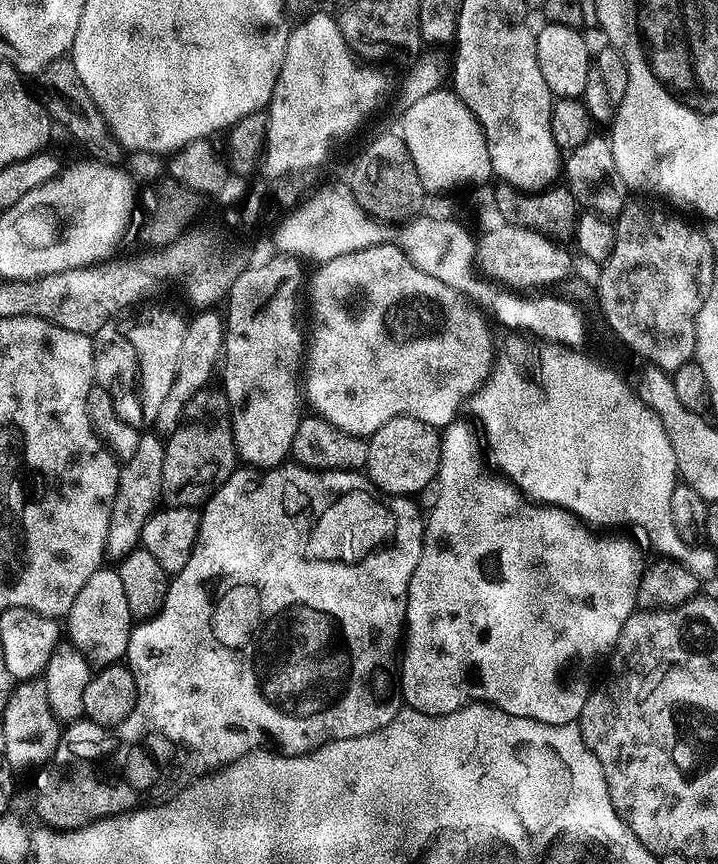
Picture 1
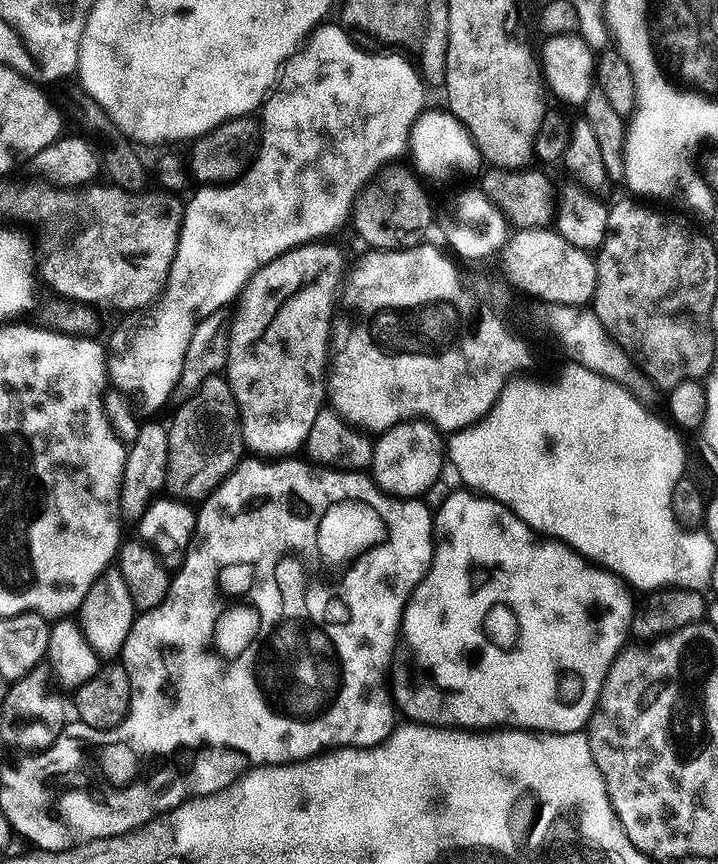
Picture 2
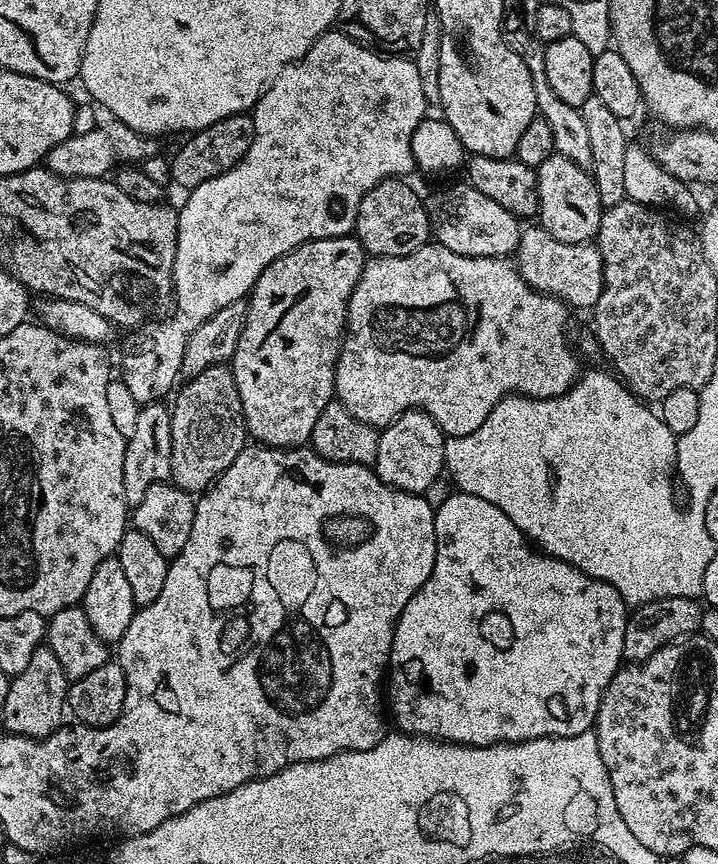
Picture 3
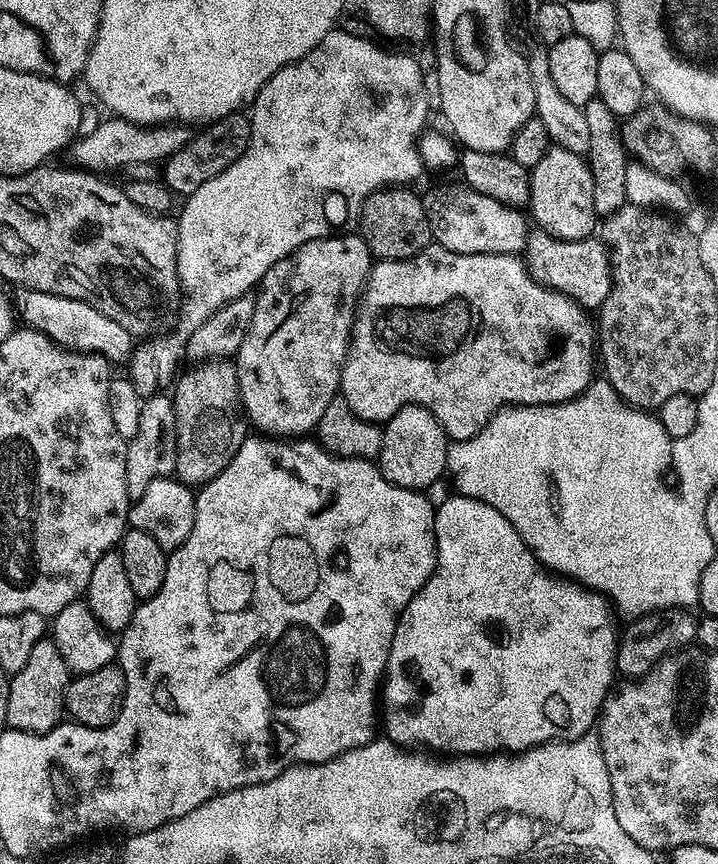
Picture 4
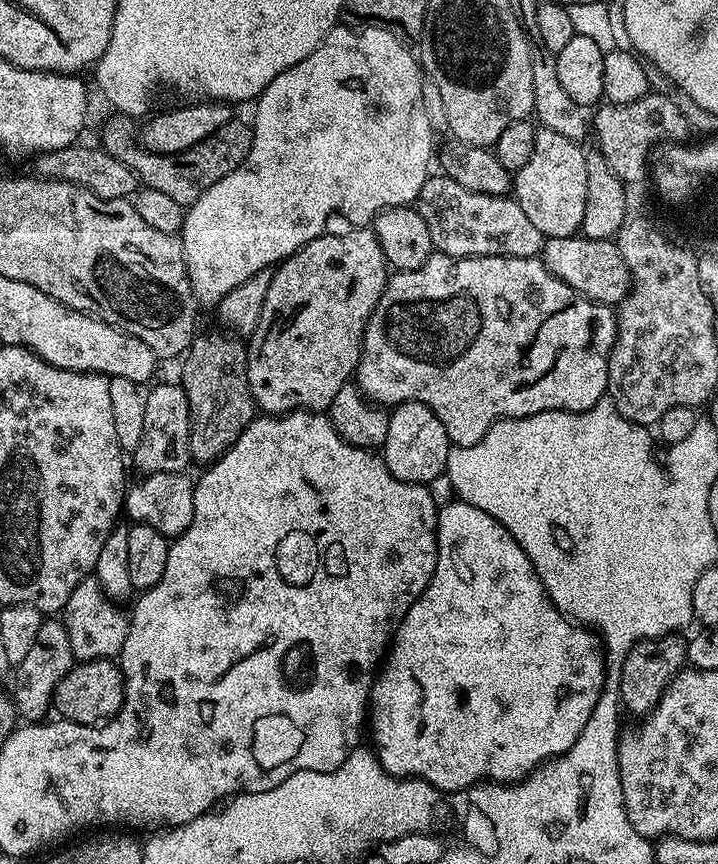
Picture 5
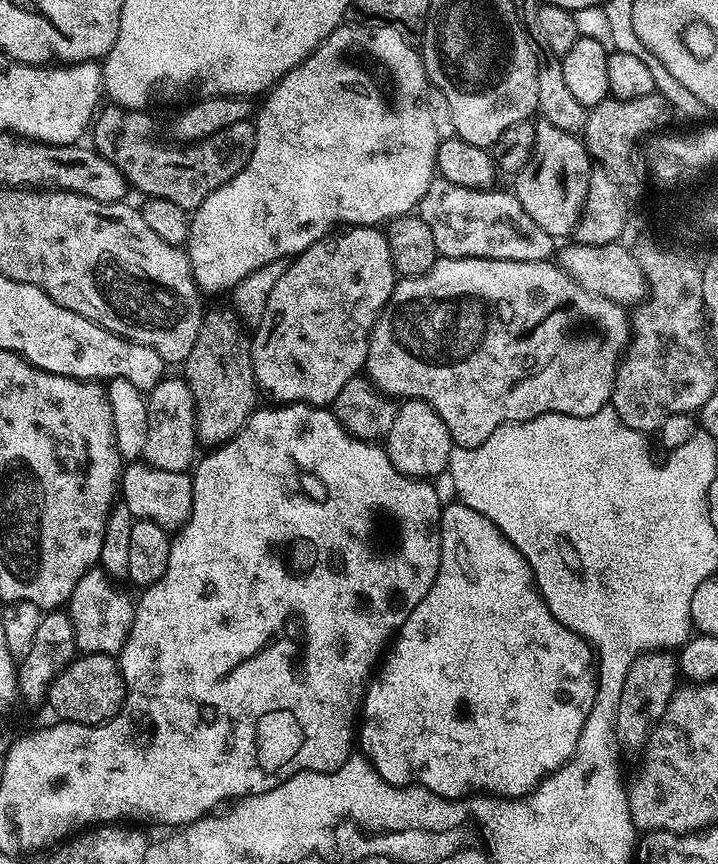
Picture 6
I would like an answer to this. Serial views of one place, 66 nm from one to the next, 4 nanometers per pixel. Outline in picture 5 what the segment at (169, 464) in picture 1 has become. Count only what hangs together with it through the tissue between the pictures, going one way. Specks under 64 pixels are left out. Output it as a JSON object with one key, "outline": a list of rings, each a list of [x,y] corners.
{"outline":[[[208,332],[205,336],[200,334],[193,339],[183,357],[184,369],[178,377],[190,414],[188,454],[200,466],[208,466],[219,460],[254,419],[254,401],[248,388],[248,349],[245,341],[235,340],[232,337],[235,335],[220,332]]]}

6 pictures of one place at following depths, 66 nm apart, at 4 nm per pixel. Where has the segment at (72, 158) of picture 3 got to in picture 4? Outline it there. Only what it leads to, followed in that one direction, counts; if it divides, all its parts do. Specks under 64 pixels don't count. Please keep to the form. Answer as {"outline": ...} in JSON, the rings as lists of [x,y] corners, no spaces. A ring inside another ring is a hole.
{"outline":[[[107,118],[93,132],[85,131],[75,145],[80,155],[79,165],[86,170],[108,174],[111,168],[124,168],[127,164],[156,164],[168,160],[192,140],[193,129],[184,122],[166,124],[131,124],[128,120]],[[85,135],[85,136],[84,136]],[[84,136],[84,137],[83,137]],[[80,144],[80,145],[79,145]]]}

